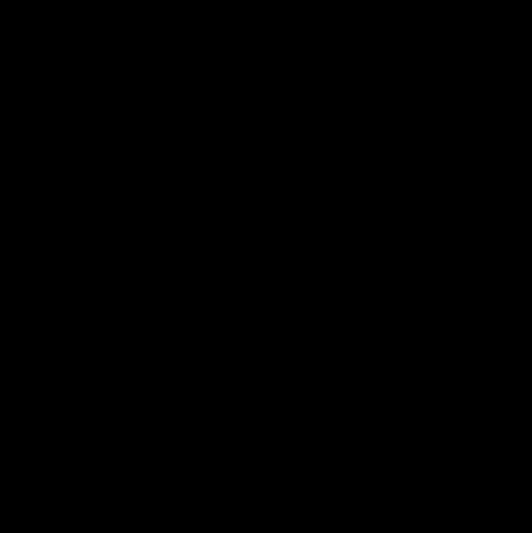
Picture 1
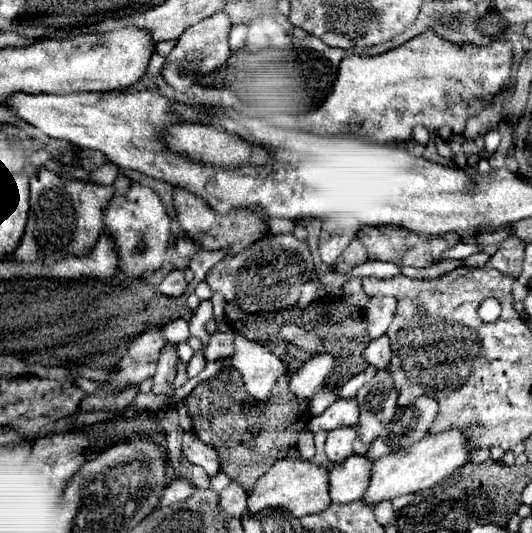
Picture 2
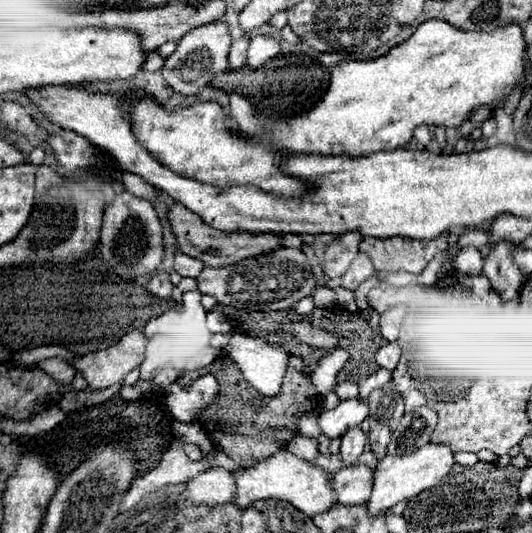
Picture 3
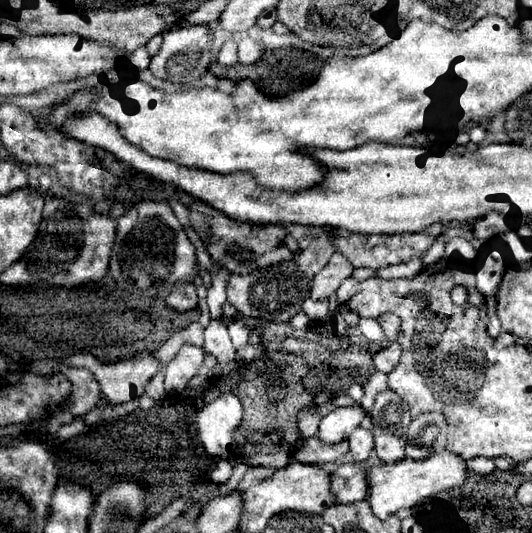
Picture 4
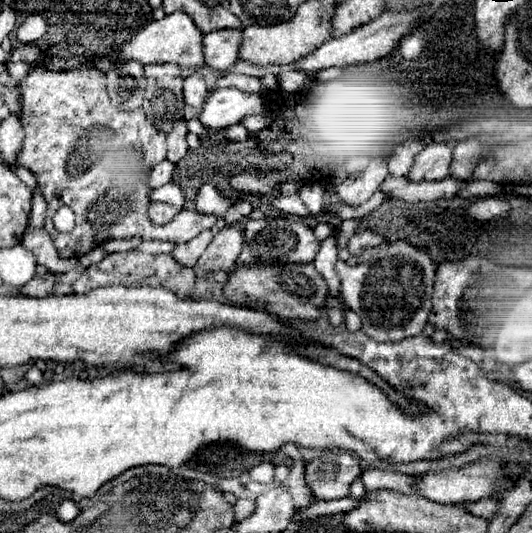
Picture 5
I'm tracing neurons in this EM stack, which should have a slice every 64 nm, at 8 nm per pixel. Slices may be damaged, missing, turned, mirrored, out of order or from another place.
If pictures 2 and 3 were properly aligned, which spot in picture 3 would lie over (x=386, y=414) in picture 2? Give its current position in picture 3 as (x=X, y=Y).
(x=395, y=417)

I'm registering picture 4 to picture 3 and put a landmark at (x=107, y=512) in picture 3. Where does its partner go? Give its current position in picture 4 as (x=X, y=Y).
(x=140, y=526)

